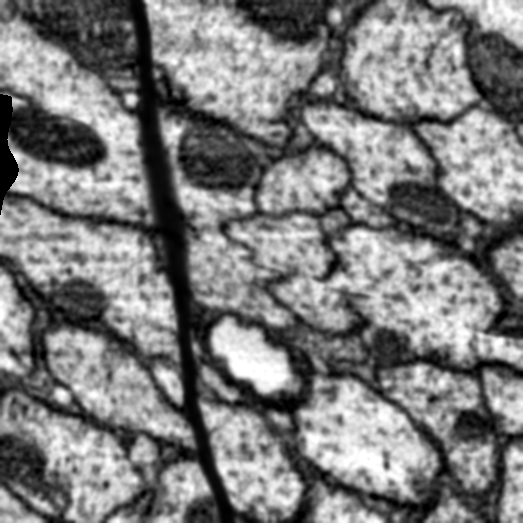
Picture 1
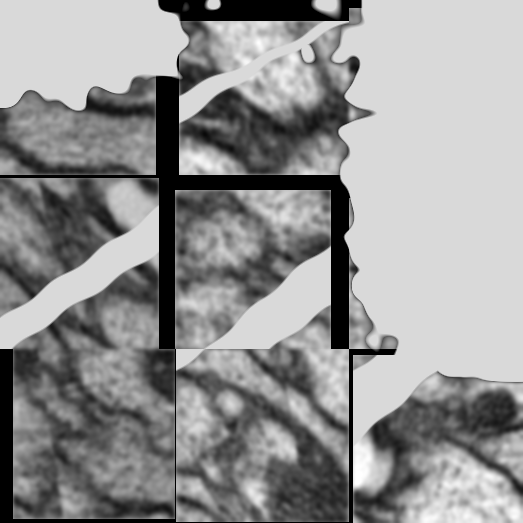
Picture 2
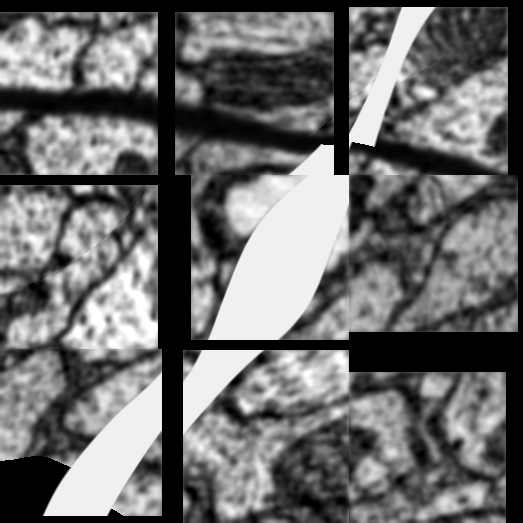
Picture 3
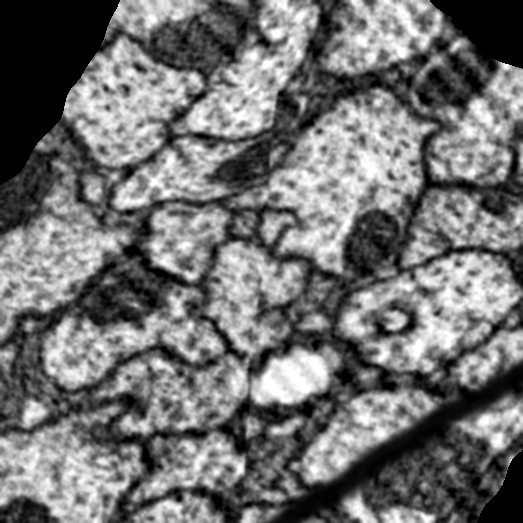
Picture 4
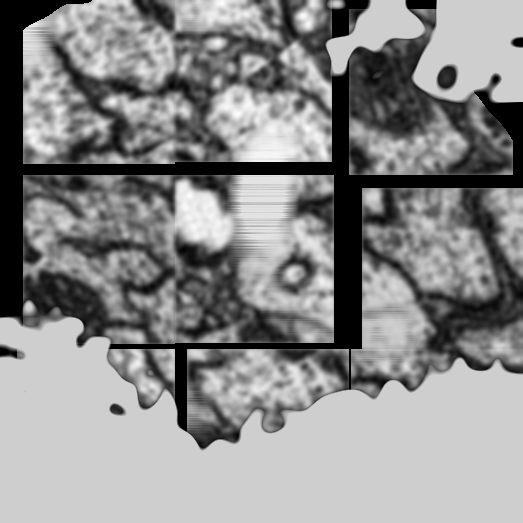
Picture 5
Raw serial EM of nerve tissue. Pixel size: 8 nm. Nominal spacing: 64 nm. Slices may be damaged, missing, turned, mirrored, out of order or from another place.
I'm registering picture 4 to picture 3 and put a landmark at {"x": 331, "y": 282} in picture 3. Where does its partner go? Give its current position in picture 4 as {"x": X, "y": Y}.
{"x": 356, "y": 379}

